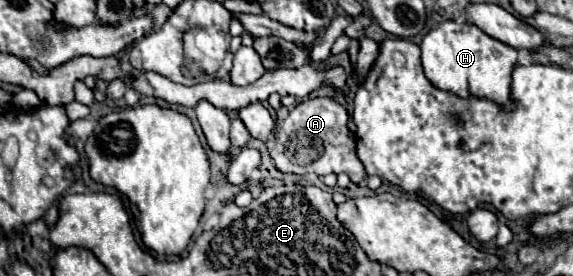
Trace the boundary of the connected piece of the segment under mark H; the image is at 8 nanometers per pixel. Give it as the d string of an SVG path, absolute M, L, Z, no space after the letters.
M445 21L441 27L431 29L421 43L421 59L425 77L443 91L461 99L479 97L497 103L503 111L515 111L517 103L511 95L513 67L517 65L517 51L487 33L477 25Z

